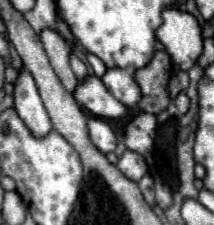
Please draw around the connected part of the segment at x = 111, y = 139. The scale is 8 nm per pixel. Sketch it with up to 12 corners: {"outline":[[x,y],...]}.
{"outline":[[102,118],[88,120],[90,140],[100,152],[116,148],[116,134]]}

